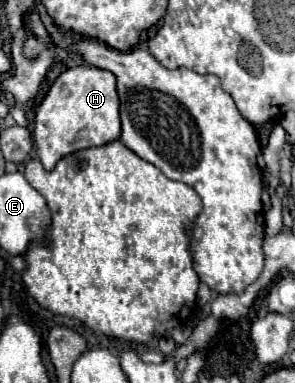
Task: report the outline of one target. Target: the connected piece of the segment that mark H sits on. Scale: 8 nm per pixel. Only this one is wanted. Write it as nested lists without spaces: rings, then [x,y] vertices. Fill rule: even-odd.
[[[78,65],[66,69],[50,87],[34,119],[36,153],[46,169],[80,149],[100,147],[120,137],[120,99],[116,97],[116,77],[106,69]]]

